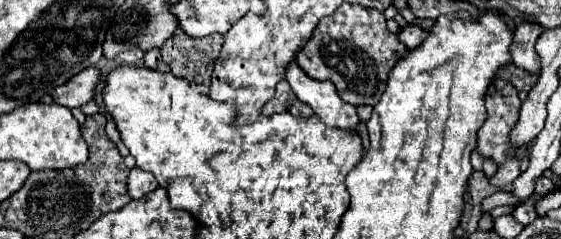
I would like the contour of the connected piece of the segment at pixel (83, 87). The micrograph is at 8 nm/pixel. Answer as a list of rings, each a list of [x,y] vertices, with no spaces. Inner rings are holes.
[[[86,68],[86,70],[78,72],[74,78],[70,78],[64,86],[58,86],[52,92],[52,98],[56,104],[62,104],[70,110],[80,108],[94,98],[98,82],[100,82],[100,70],[98,68]]]

